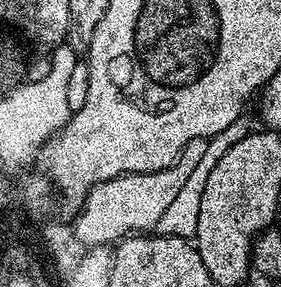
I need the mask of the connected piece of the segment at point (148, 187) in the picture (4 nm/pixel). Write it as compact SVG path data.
M190 142L186 144L175 162L160 172L135 172L132 175L119 176L96 184L92 188L91 195L98 198L98 202L96 201L97 243L109 245L112 241L123 239L129 234L153 231L201 157L202 154L200 150L196 150L195 143Z

